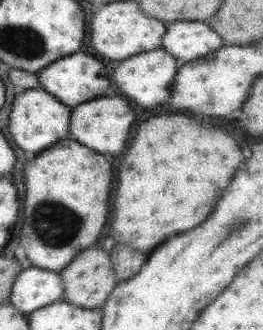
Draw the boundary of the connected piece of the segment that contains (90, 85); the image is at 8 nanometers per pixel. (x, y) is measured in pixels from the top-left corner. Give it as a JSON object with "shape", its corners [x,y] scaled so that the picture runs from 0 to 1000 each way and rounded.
{"shape":[[[285,158],[270,167],[213,179],[202,191],[186,191],[179,203],[152,209],[133,224],[156,270],[171,273],[209,300],[221,300],[259,327],[281,327],[304,312],[338,306],[338,300],[384,294],[407,264],[414,270],[430,264],[414,236],[414,209],[392,209],[392,197],[376,185],[361,185],[354,173],[331,173],[323,161]]]}

